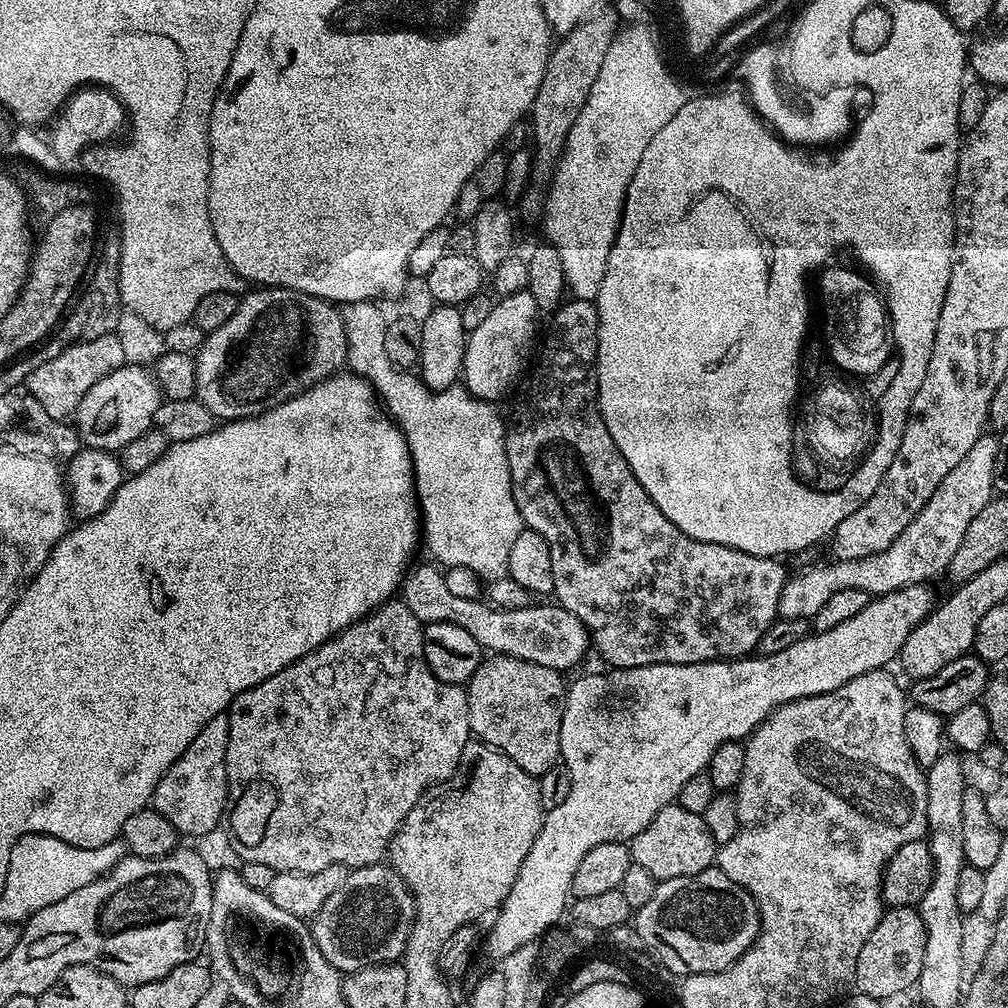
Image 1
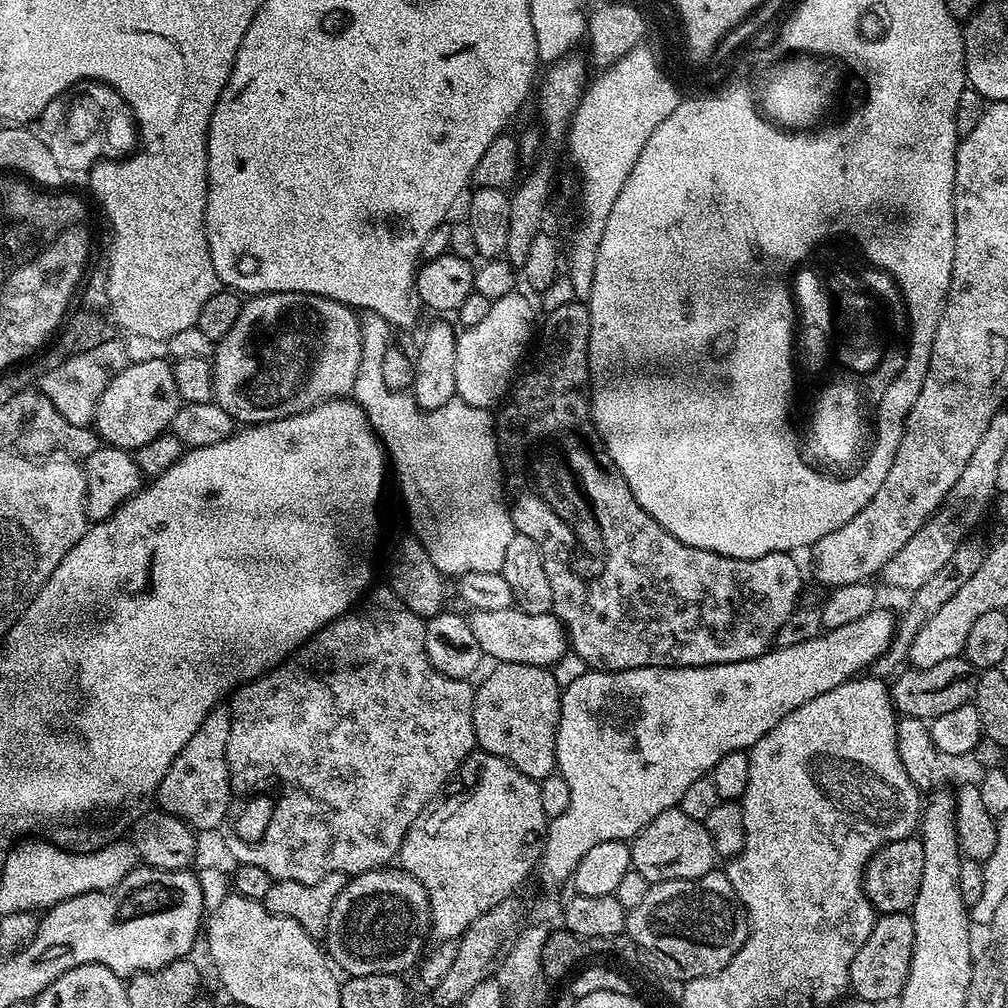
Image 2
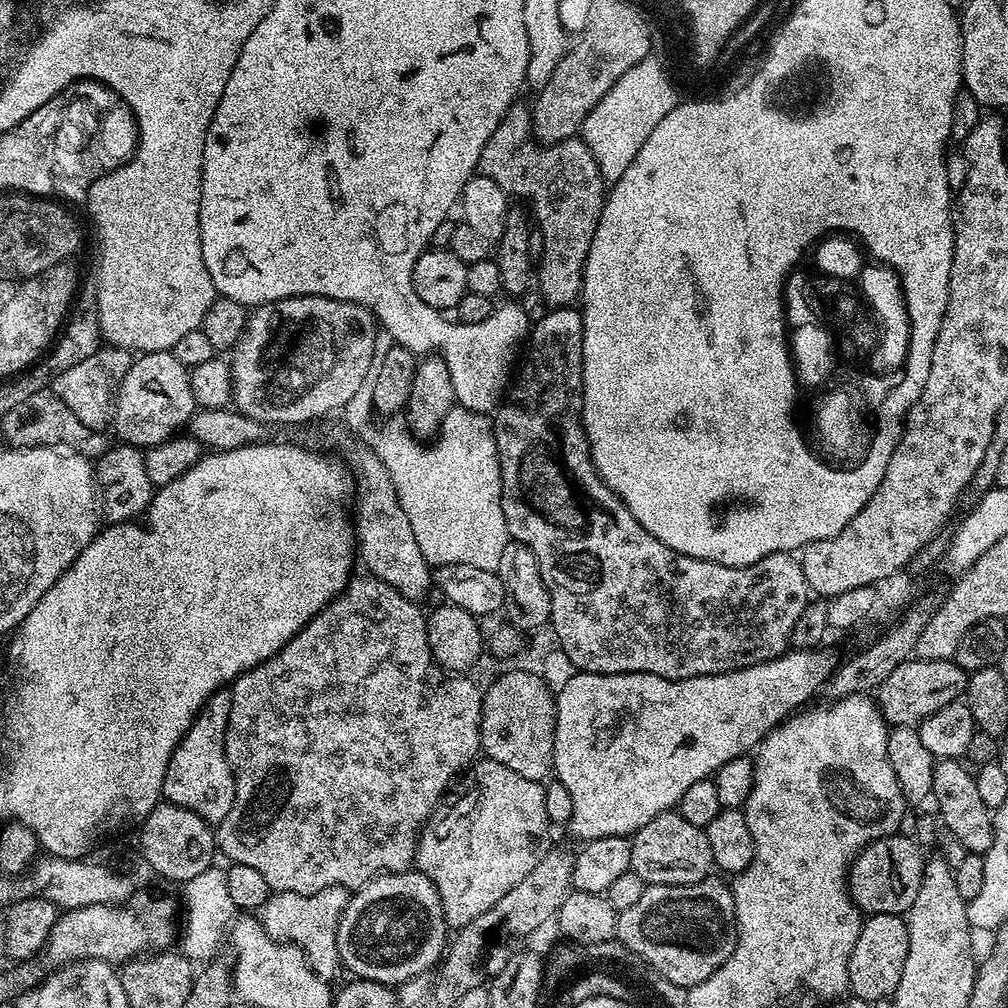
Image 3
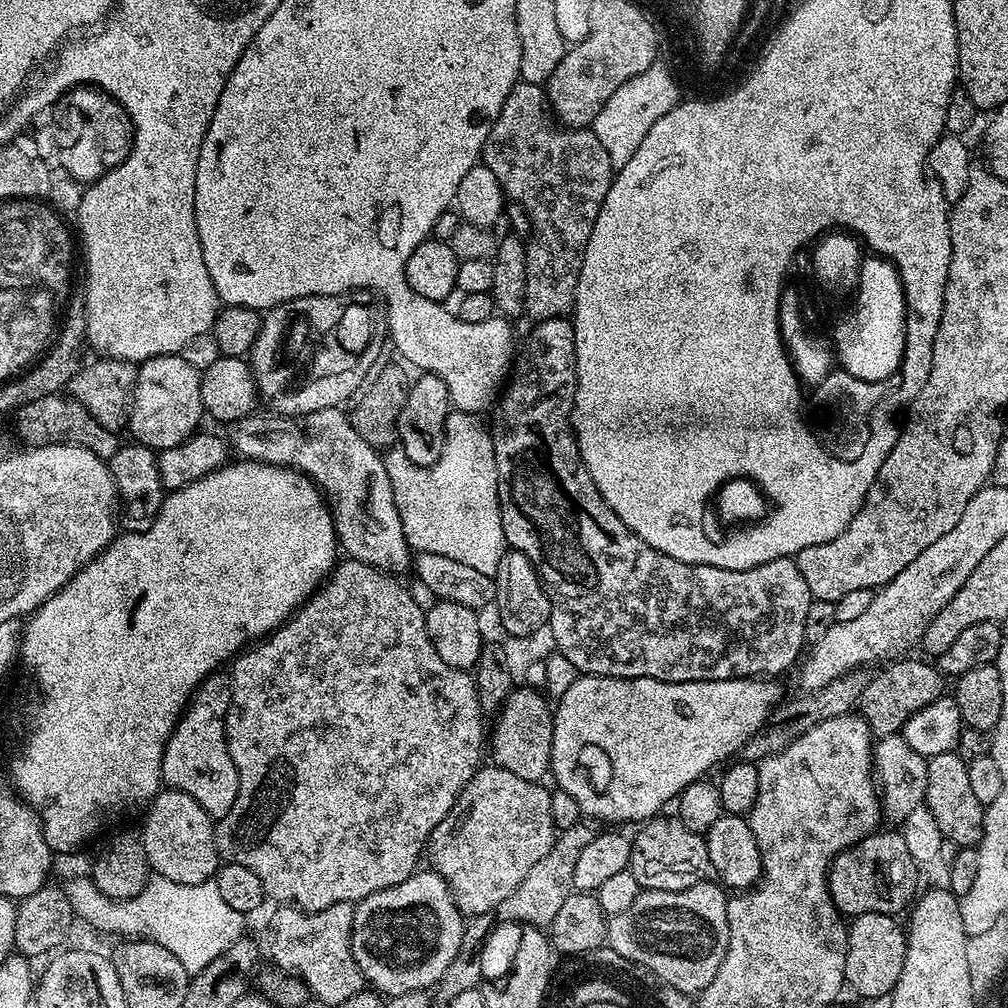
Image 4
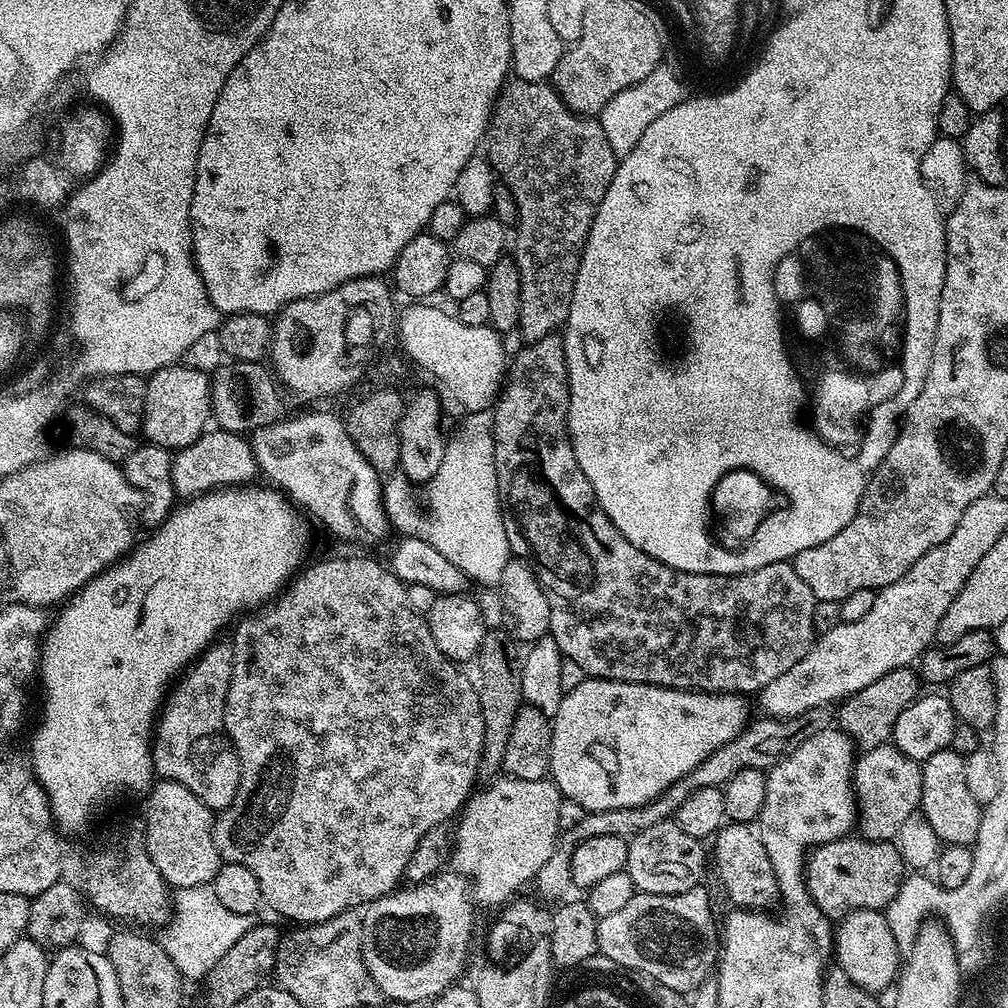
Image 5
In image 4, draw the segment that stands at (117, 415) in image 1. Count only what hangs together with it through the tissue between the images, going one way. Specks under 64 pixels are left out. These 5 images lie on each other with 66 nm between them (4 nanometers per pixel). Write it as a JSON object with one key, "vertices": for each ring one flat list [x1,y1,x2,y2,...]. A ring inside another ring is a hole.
{"vertices":[[181,354,171,356,155,356,143,361,137,370,136,385,133,386,131,405,127,413,127,431,132,431,131,439,138,444,145,444,153,450,163,450,170,446,178,446,186,442,201,427,200,416,205,415,202,402,202,386,200,377,202,372,190,366]]}

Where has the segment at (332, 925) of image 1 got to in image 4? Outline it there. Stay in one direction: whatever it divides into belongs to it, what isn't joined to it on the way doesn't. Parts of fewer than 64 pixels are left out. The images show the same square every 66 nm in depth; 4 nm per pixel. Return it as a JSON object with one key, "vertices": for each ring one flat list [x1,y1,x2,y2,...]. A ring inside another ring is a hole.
{"vertices":[[417,870,412,873,410,878,406,878,406,882,398,882,398,886,390,886,386,890,378,890,355,905,354,926,352,927,352,953,354,954,354,962,358,962,358,970,362,970,365,981,375,991,383,994,385,997,397,996,398,994,410,994,414,990,431,989,433,986,439,984,442,974,446,974,450,962,454,962,454,958,460,953,460,947,464,941,465,923,466,917,456,904,456,900,452,896,451,890,448,889,446,881,437,872]]}

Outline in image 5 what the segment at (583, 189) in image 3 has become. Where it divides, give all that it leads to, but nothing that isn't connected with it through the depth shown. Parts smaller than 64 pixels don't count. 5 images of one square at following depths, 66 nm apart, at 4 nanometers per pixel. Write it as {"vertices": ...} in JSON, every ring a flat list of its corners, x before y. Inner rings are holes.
{"vertices":[[512,78,500,91,486,133,486,157,495,175,509,188,517,203,518,221,514,227,514,259,522,278,522,306,518,310,519,335,531,342,563,329,570,314,570,298,578,274,584,243,598,214,598,206,616,173,618,157,610,150,606,130,599,119,579,116,566,106,551,83]]}

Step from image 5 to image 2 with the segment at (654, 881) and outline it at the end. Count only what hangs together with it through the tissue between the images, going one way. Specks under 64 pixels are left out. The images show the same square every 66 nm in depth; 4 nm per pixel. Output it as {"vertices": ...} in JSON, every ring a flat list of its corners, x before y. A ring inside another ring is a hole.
{"vertices":[[674,807,658,814,654,822,650,822,640,833,631,841,632,866,635,872,642,874,649,885,670,882,671,880,697,880,713,871,717,867,718,857,714,850,714,842,710,842,710,834,705,830,703,823,687,814,682,814,680,807]]}

